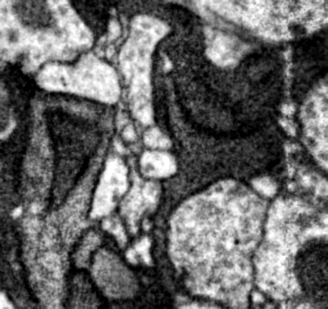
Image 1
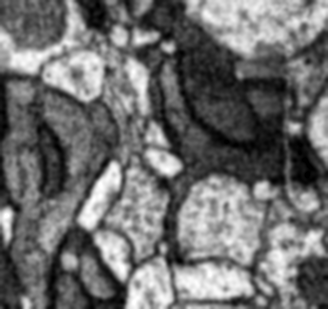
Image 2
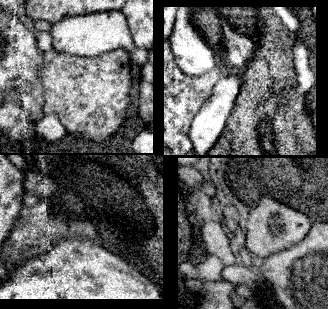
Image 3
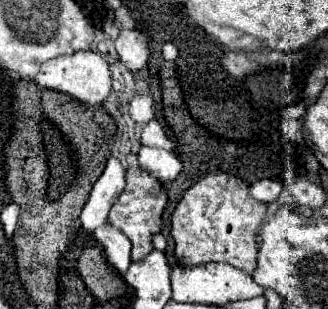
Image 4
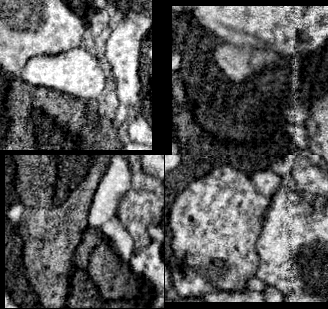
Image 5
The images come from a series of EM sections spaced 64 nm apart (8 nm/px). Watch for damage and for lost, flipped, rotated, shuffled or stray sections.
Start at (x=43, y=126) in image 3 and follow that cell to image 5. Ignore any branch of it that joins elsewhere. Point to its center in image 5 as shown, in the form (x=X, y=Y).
(x=268, y=183)

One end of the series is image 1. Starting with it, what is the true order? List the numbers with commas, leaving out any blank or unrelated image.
1, 5, 4, 2, 3

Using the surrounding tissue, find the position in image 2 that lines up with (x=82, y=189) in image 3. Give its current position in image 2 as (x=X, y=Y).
(x=249, y=119)

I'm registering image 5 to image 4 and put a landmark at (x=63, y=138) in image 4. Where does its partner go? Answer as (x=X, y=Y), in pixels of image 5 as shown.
(x=50, y=133)

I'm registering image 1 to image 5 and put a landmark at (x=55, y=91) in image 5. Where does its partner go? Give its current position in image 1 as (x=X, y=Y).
(x=68, y=96)

